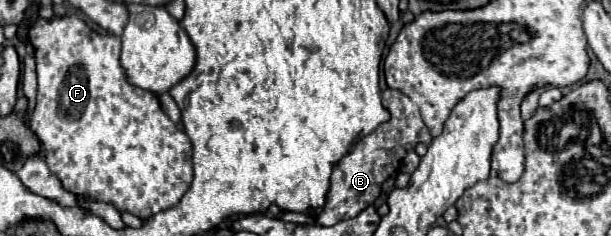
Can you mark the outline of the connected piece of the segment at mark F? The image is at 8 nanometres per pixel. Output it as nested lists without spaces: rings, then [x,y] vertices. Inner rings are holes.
[[[39,16],[29,30],[29,44],[35,52],[39,80],[31,126],[45,146],[49,170],[61,180],[63,188],[73,194],[91,196],[93,200],[111,202],[117,210],[131,212],[141,220],[175,206],[193,180],[191,142],[161,110],[157,96],[137,90],[125,80],[125,70],[120,64],[121,38],[101,35],[77,16]]]

